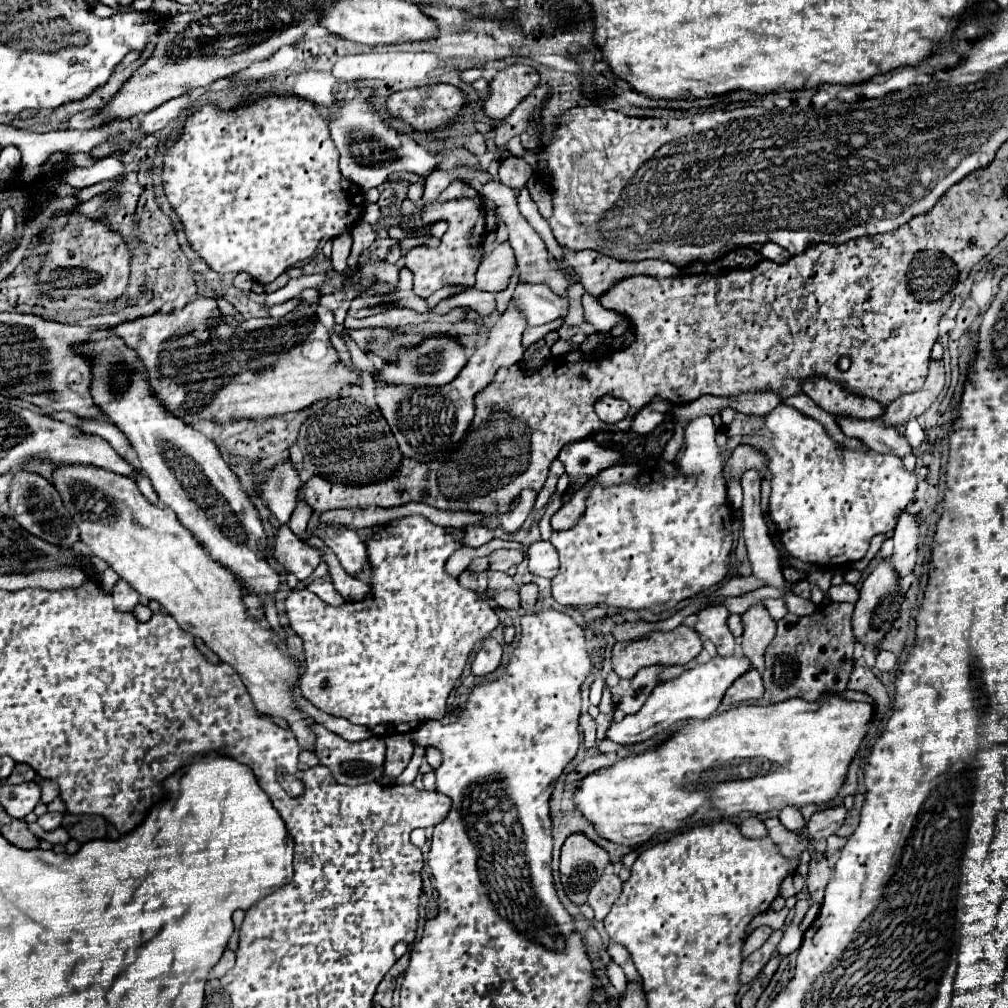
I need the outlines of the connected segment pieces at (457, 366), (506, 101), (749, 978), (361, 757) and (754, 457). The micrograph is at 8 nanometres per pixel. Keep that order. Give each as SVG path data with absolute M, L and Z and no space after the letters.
M430 337L430 341L424 341L418 349L406 349L406 385L442 387L450 383L464 365L466 349L458 349L458 345L454 345L454 341L446 341L446 337Z
M510 65L496 73L490 81L490 95L484 101L484 113L490 119L504 119L508 117L514 107L532 91L536 89L540 75L534 67L528 65Z
M774 931L768 941L756 949L752 955L748 955L742 963L742 973L740 973L740 981L742 983L752 983L756 979L756 975L764 969L764 965L770 961L770 957L774 955L774 949L778 945L778 941L782 939L782 931Z
M314 725L312 729L316 733L316 755L318 755L320 763L332 771L332 775L336 777L338 783L364 785L364 783L374 783L382 777L384 753L386 753L382 737L370 737L370 739L364 739L358 743L350 743L350 741L344 741L342 737L334 735L332 731L324 729L322 725Z
M740 445L734 449L728 463L724 465L724 477L726 479L742 477L742 473L746 469L758 469L760 473L764 473L768 469L768 459L760 451L756 451L754 447Z

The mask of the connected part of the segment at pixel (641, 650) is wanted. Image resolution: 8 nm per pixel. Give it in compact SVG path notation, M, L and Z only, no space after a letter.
M676 627L674 631L668 631L668 633L662 633L662 631L656 631L656 633L650 633L648 639L638 639L638 641L630 641L622 651L620 651L620 643L614 645L612 649L612 667L614 671L618 673L618 677L624 677L624 679L632 679L638 669L642 667L650 667L650 665L686 665L688 661L696 659L702 651L702 639L700 635L692 629L692 627Z

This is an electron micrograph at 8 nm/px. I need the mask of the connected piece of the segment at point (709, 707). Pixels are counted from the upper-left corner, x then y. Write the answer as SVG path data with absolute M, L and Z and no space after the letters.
M734 653L734 655L728 655L728 657L716 655L708 663L694 665L694 667L686 669L680 677L656 685L656 689L650 693L648 701L644 703L644 707L636 715L626 715L622 721L612 723L608 727L606 739L614 741L614 743L620 743L620 745L640 743L640 741L646 741L646 739L654 737L656 733L662 733L662 731L666 731L674 725L686 723L690 719L710 717L718 711L718 705L720 705L726 689L740 675L744 675L750 667L752 665L750 665L748 657L744 657L742 653Z

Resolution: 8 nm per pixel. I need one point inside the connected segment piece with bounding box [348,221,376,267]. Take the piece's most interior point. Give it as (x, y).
(363, 236)

